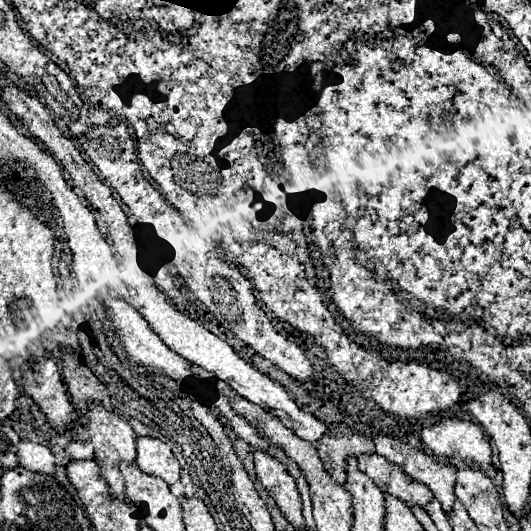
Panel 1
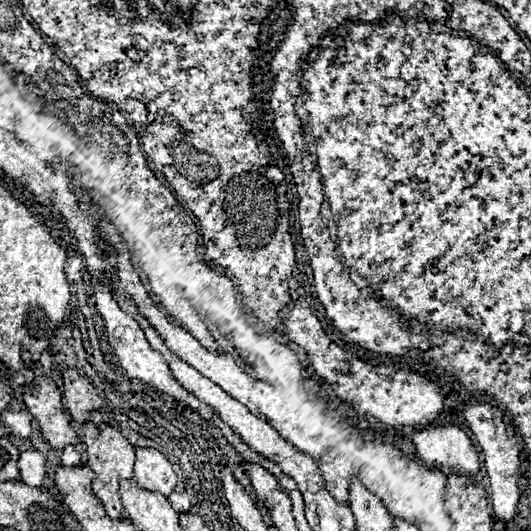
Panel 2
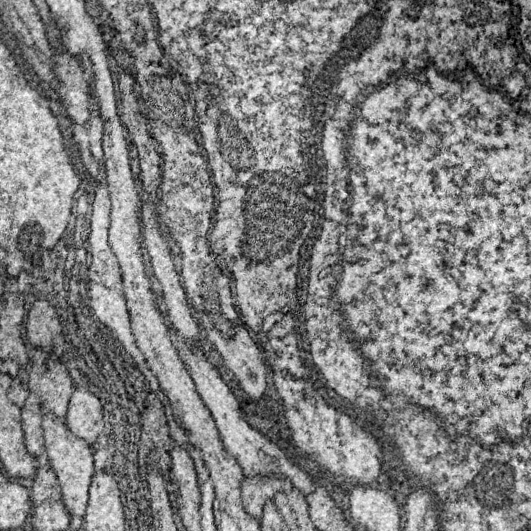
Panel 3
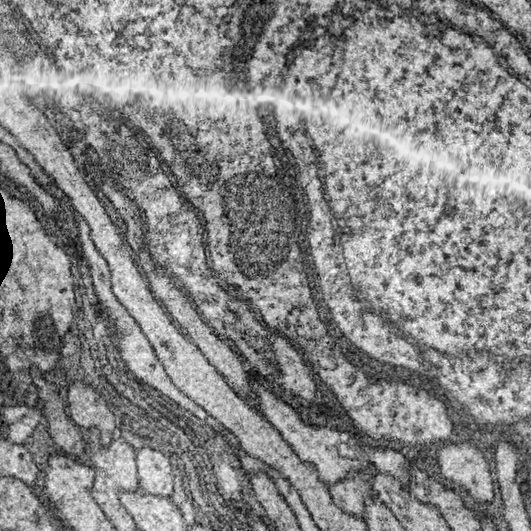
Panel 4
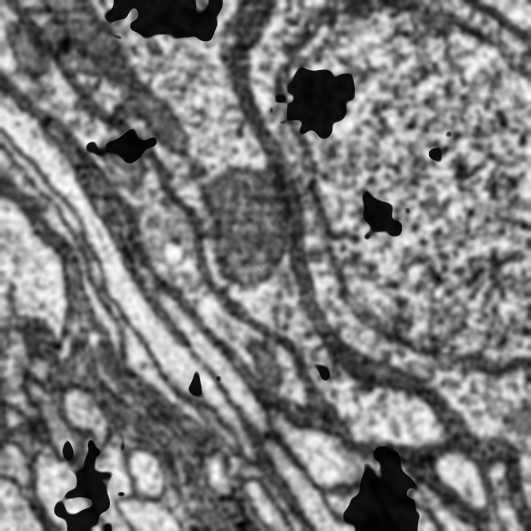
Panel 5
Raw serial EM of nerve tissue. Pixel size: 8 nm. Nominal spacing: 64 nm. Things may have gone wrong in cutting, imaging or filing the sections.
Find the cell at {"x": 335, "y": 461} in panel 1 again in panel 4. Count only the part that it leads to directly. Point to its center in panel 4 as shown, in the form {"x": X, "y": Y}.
{"x": 349, "y": 494}

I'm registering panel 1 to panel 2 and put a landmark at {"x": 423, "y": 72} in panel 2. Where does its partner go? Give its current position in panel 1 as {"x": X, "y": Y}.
{"x": 420, "y": 81}

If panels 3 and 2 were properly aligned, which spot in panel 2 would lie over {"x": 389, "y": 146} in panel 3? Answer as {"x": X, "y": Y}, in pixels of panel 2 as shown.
{"x": 334, "y": 105}

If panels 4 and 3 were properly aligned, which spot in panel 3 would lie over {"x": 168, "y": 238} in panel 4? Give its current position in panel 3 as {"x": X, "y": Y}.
{"x": 178, "y": 202}

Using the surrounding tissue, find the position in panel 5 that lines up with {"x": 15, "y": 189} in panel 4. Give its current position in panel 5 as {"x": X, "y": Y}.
{"x": 8, "y": 188}

